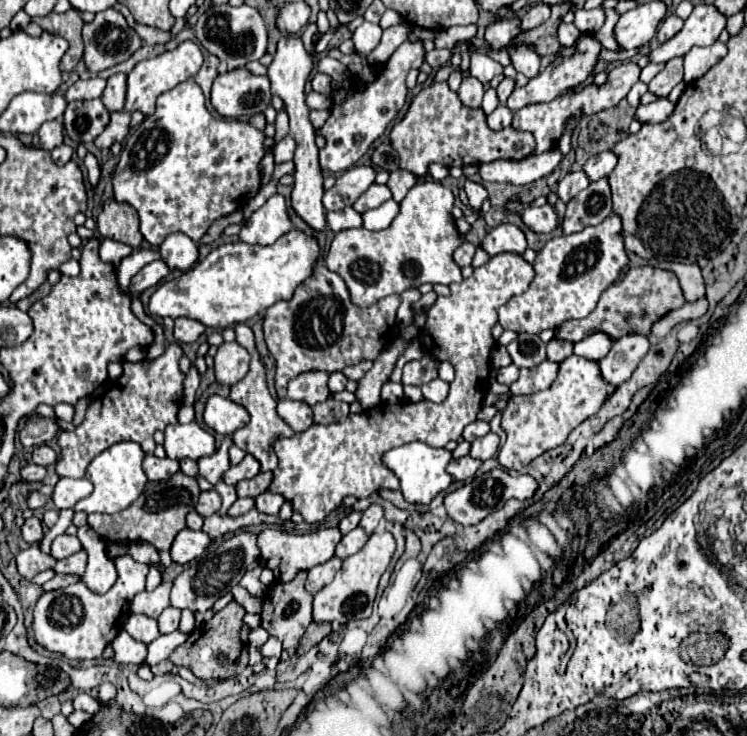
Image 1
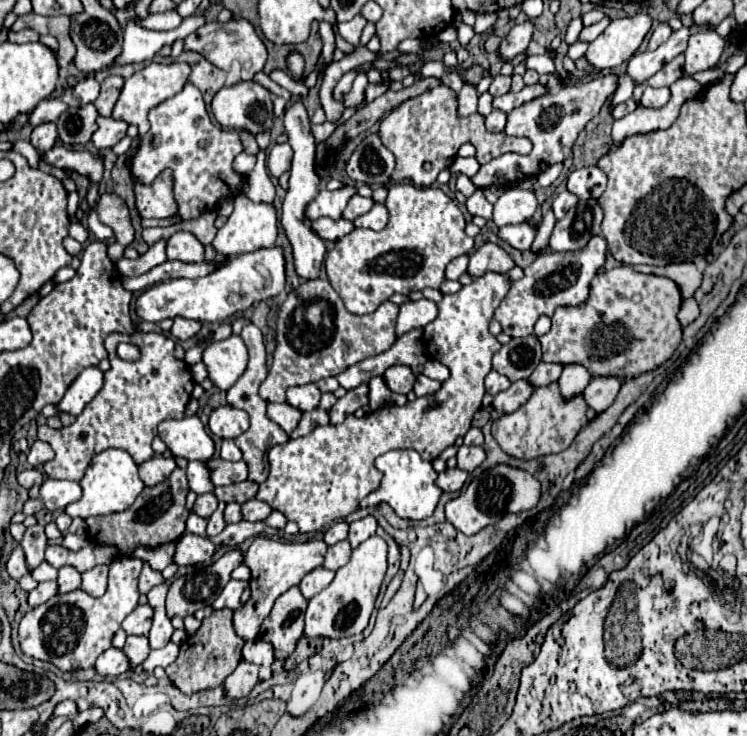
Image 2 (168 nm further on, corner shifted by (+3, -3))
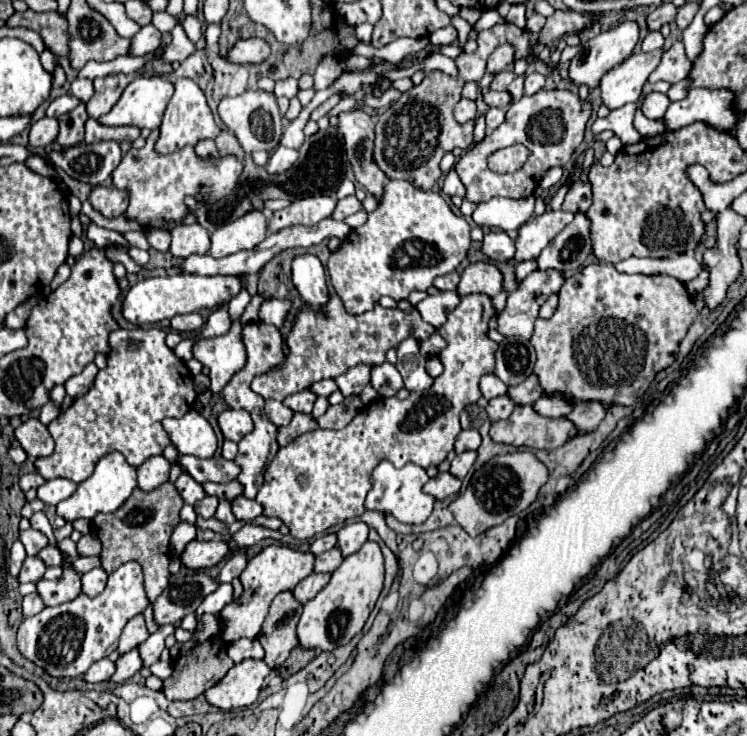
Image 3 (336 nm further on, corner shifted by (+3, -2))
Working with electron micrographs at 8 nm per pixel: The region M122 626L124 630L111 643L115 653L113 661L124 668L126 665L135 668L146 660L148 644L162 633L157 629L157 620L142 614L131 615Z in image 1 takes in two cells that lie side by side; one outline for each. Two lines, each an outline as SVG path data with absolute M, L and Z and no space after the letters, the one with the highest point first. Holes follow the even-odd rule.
M142 614L131 615L122 626L133 639L146 644L152 643L162 634L157 629L157 620Z
M121 630L113 639L112 649L114 650L114 663L127 668L126 665L133 665L129 668L135 668L141 662L146 660L148 644L136 641L125 630Z

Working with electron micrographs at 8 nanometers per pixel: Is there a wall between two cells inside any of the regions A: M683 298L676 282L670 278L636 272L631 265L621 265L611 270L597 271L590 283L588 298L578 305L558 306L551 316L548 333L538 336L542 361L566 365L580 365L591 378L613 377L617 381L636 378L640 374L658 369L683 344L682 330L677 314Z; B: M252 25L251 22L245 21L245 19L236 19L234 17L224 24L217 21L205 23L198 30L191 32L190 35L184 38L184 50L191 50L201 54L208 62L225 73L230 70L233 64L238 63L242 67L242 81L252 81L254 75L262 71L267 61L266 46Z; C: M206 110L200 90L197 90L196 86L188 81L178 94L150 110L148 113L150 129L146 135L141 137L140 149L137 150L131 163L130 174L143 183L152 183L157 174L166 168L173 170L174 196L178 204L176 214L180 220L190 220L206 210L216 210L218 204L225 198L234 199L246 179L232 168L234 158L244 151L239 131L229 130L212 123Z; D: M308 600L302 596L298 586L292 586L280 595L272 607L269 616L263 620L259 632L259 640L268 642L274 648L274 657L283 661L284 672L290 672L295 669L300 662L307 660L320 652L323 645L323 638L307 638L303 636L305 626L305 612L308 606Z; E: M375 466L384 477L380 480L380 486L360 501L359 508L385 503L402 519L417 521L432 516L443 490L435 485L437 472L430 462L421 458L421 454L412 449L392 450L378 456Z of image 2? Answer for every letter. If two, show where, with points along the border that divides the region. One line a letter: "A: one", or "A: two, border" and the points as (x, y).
A: one
B: one
C: one
D: two, border (302, 634), (293, 650), (282, 660)
E: one

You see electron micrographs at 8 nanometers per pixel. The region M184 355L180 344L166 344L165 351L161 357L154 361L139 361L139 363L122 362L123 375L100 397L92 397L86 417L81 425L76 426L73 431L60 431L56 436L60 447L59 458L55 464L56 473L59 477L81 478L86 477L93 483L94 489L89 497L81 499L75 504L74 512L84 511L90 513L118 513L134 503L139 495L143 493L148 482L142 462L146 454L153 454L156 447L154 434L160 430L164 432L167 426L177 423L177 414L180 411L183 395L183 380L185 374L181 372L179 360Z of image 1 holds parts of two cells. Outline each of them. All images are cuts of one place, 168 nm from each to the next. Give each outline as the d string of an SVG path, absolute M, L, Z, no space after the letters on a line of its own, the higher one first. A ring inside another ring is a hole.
M166 344L165 351L161 357L154 361L139 361L139 363L122 362L123 375L114 383L111 383L108 390L100 397L92 397L86 417L81 425L76 426L73 431L60 431L56 436L60 447L59 458L55 464L56 473L59 477L81 478L87 472L89 464L99 453L121 441L135 441L139 443L146 454L153 454L156 447L154 434L160 430L164 432L167 426L177 423L177 414L180 411L181 399L183 395L183 380L185 374L181 372L179 360L184 355L180 344Z
M135 441L115 443L111 447L108 447L108 449L105 449L105 451L102 451L102 453L99 453L97 457L93 458L84 475L86 479L89 479L93 483L93 492L91 492L89 497L85 497L75 504L74 512L84 511L85 514L113 514L134 503L139 498L139 495L143 493L148 482L142 468L145 455L146 453L143 451L141 445Z

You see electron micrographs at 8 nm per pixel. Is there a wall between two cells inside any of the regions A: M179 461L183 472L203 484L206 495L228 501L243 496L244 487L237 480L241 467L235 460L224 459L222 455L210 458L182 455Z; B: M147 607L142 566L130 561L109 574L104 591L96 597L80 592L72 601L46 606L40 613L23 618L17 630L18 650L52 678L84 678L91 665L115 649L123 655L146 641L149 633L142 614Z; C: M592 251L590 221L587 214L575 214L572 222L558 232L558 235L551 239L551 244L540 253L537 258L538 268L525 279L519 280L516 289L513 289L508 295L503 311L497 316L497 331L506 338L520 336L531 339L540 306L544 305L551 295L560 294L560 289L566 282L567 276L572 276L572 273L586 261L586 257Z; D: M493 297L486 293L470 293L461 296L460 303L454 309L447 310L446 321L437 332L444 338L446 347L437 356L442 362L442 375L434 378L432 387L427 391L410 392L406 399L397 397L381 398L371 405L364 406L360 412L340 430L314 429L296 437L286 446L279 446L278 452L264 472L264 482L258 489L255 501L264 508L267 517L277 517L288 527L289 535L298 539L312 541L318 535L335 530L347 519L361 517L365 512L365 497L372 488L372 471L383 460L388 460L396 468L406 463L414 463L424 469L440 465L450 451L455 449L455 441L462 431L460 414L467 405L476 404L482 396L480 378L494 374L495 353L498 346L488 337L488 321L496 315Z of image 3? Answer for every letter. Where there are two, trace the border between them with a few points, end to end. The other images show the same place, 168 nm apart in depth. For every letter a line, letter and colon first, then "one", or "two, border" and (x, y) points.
A: two, border (236, 480), (229, 480), (227, 482), (206, 481), (203, 484)
B: two, border (141, 614), (134, 616), (123, 627), (119, 634), (117, 648)
C: two, border (538, 268), (558, 268), (566, 276)
D: one

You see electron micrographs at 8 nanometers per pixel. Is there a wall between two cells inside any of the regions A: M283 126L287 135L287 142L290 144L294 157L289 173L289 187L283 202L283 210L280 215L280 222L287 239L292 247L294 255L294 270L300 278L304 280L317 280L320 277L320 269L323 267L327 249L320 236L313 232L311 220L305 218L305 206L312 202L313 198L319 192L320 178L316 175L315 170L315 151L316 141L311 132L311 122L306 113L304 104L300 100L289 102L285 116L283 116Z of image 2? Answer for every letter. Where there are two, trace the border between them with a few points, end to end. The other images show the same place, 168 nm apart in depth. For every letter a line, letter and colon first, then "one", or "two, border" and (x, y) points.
A: one

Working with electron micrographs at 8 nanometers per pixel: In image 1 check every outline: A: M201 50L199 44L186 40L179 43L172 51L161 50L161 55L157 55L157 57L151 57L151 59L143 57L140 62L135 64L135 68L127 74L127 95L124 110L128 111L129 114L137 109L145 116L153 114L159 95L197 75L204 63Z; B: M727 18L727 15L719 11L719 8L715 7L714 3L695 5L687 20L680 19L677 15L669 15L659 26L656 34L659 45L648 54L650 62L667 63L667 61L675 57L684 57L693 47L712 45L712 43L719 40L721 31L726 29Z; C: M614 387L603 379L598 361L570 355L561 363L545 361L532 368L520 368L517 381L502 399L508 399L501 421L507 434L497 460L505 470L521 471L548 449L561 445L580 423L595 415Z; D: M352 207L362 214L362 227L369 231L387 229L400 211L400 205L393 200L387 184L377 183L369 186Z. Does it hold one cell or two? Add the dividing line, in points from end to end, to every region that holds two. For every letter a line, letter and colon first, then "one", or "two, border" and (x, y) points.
A: one
B: two, border (685, 20), (683, 26), (673, 36), (659, 44)
C: two, border (560, 363), (556, 376), (546, 388), (529, 394), (511, 395), (507, 398)
D: two, border (391, 198), (376, 206), (361, 213)

